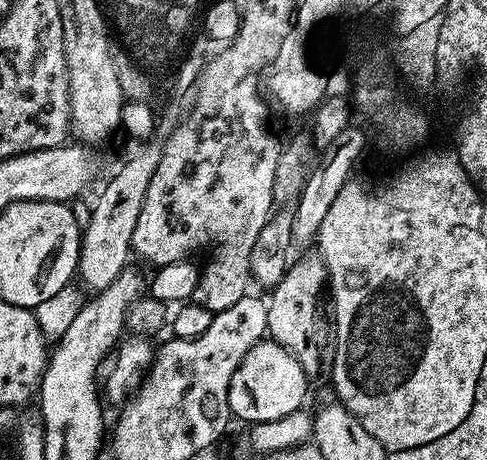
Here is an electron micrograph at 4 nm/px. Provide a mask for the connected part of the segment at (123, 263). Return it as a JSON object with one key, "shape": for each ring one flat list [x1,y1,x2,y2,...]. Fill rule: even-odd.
{"shape":[[157,136,150,137,142,146,137,146,125,158,125,164,117,175,101,190,101,195,92,203,90,224,83,228,81,236,81,259,77,261,77,274,85,281,89,292,106,290,130,265,131,247,135,224,139,224,139,212,143,212,143,200,151,184,155,168,159,168,161,153,165,151,164,141]]}

